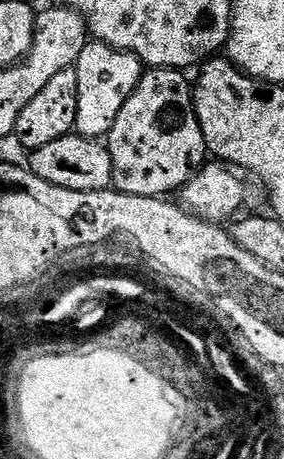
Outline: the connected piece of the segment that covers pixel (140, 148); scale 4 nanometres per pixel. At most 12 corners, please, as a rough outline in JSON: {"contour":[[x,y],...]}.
{"contour":[[146,73],[113,119],[113,186],[169,196],[207,162],[192,83]]}

